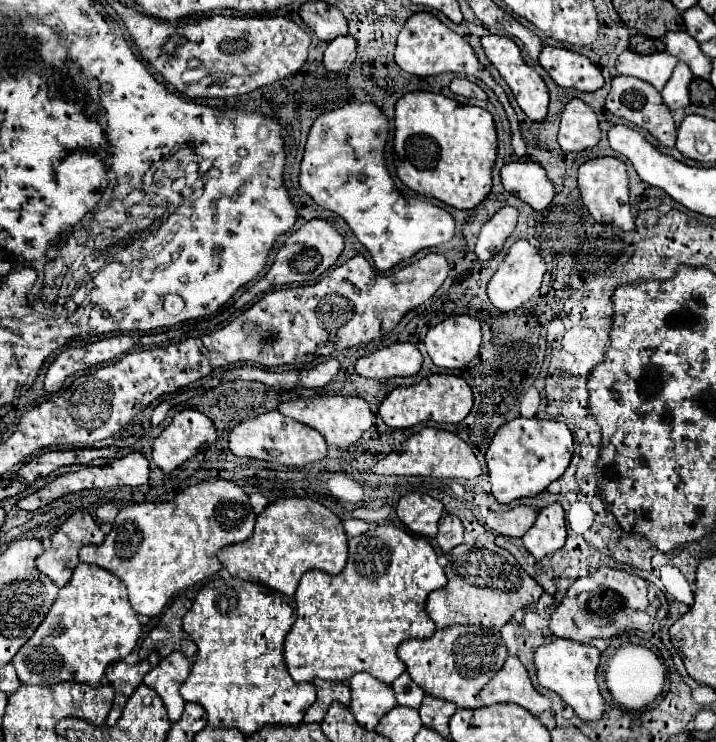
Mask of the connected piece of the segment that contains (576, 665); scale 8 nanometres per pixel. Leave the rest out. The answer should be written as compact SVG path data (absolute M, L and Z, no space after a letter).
M556 639L550 643L544 643L534 653L536 661L536 679L538 685L544 689L554 691L568 707L574 709L574 713L584 721L598 721L604 715L604 697L600 695L596 671L600 665L600 651L592 645L568 641L568 639Z

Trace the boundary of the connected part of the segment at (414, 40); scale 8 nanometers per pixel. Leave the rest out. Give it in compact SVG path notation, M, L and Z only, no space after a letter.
M414 13L406 25L402 27L402 31L398 33L398 45L396 45L396 63L400 65L400 69L404 69L406 73L412 73L412 75L418 75L418 77L428 77L428 75L440 75L440 73L446 73L446 71L452 71L452 73L464 73L464 75L472 75L474 79L480 79L482 83L486 83L498 97L498 101L504 105L506 109L506 115L510 119L510 125L512 125L512 147L514 147L514 153L518 157L522 157L526 153L526 141L520 133L520 127L518 127L518 117L504 93L504 89L492 79L492 75L488 71L484 71L484 65L476 59L476 53L474 49L470 47L470 43L454 33L452 29L448 29L444 23L440 23L432 13Z

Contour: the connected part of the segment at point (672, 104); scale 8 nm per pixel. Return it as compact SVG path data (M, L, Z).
M678 61L676 69L674 69L674 73L672 73L672 77L670 77L670 81L668 81L666 87L662 89L662 99L664 99L664 103L666 103L672 111L690 105L690 91L688 91L688 87L690 87L692 77L694 77L694 75L692 75L690 67L688 67L684 61Z

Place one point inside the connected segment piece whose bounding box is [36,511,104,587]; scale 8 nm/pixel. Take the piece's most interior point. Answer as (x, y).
(57, 563)

